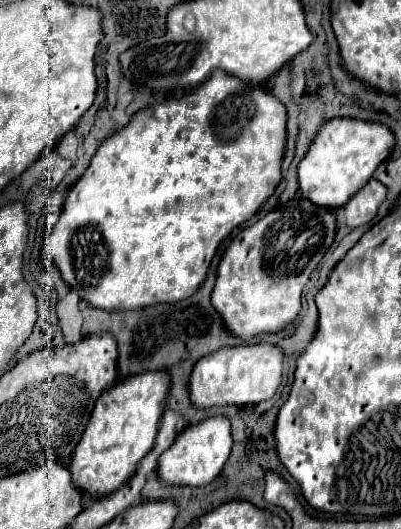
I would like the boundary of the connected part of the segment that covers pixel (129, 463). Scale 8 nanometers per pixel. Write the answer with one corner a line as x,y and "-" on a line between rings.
145,371
125,377
101,393
69,465
79,489
107,495
133,475
137,463
153,449
169,385
169,371

